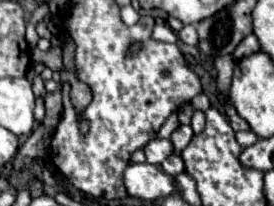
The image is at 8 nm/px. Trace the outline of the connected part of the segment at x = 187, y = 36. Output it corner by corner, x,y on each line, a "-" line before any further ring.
184,25
178,31
178,37
186,43
186,45
198,45
198,35
196,35
196,27
194,25

